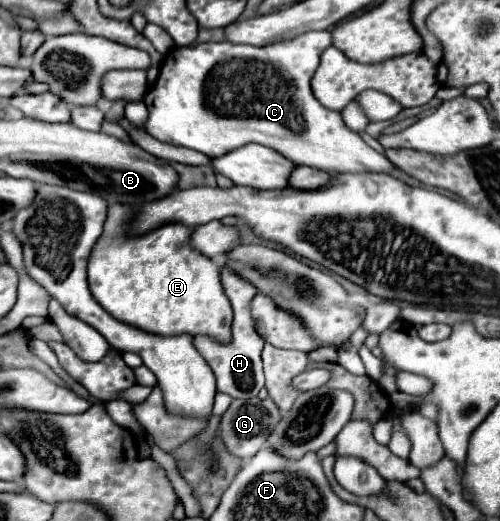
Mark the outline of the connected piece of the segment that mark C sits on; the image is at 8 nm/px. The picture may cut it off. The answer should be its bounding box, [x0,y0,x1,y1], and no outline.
[144,31,398,173]

